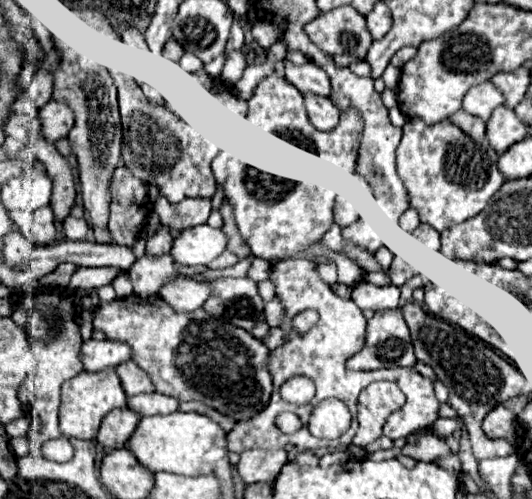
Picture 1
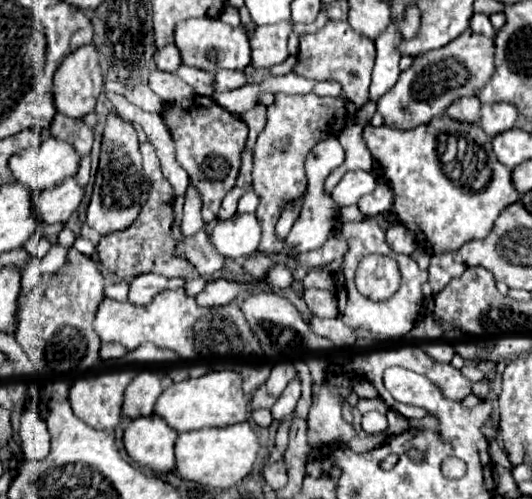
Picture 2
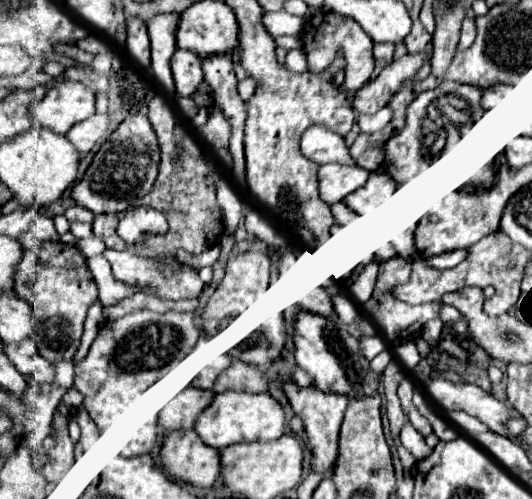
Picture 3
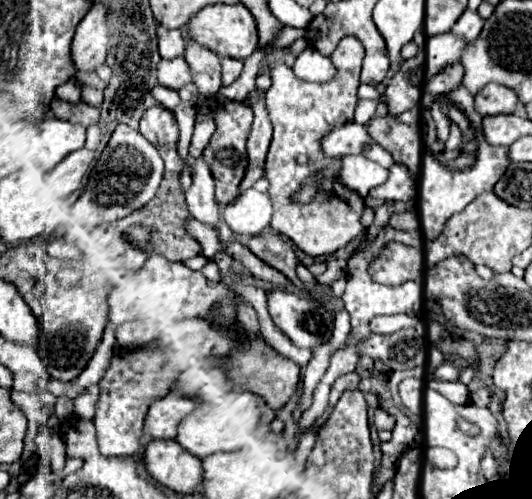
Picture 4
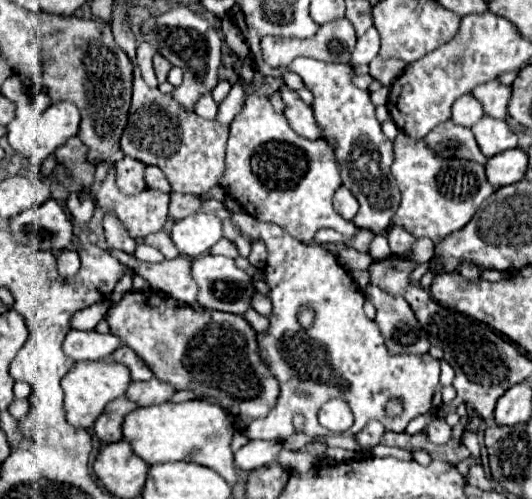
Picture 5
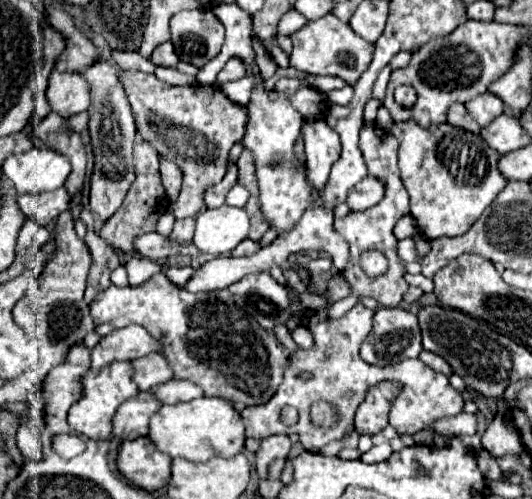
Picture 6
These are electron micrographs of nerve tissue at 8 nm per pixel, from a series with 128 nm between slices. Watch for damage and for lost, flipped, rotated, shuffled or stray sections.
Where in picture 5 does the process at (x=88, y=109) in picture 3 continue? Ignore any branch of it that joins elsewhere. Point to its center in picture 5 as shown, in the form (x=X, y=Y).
(x=17, y=194)

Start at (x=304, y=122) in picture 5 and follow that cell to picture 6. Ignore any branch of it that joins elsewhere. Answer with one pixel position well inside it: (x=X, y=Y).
(x=322, y=145)

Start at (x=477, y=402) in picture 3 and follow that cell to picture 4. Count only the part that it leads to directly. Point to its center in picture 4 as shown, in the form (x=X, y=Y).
(x=447, y=372)

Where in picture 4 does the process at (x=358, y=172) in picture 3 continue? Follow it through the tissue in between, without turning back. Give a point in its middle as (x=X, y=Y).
(x=360, y=175)

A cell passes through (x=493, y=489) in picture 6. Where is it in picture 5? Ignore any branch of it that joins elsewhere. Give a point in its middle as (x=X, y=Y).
(x=477, y=477)

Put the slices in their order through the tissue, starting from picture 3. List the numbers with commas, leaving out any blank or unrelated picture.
3, 4, 2, 6, 1, 5

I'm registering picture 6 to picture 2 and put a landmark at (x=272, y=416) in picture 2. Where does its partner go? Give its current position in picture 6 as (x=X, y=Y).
(x=275, y=439)

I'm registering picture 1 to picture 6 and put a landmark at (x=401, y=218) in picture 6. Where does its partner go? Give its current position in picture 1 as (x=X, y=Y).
(x=407, y=211)

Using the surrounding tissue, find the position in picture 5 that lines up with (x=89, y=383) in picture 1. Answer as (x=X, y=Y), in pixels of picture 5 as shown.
(x=94, y=376)

